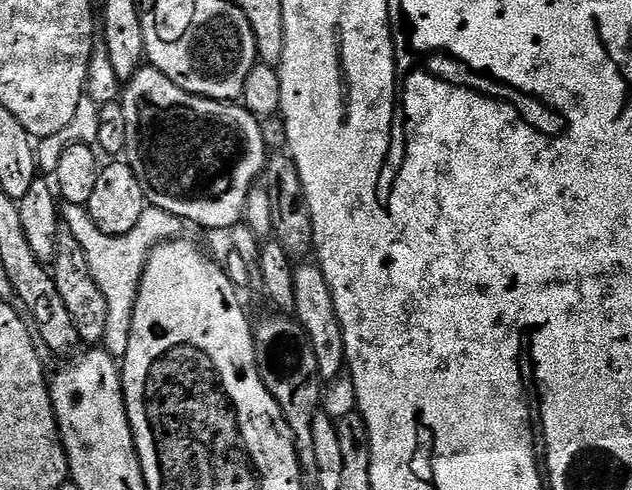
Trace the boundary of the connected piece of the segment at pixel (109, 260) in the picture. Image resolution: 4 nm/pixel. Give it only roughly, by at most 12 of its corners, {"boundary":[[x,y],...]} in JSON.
{"boundary":[[83,205],[61,220],[106,297],[102,348],[123,359],[150,254],[180,218],[146,207],[127,235],[104,235]]}

